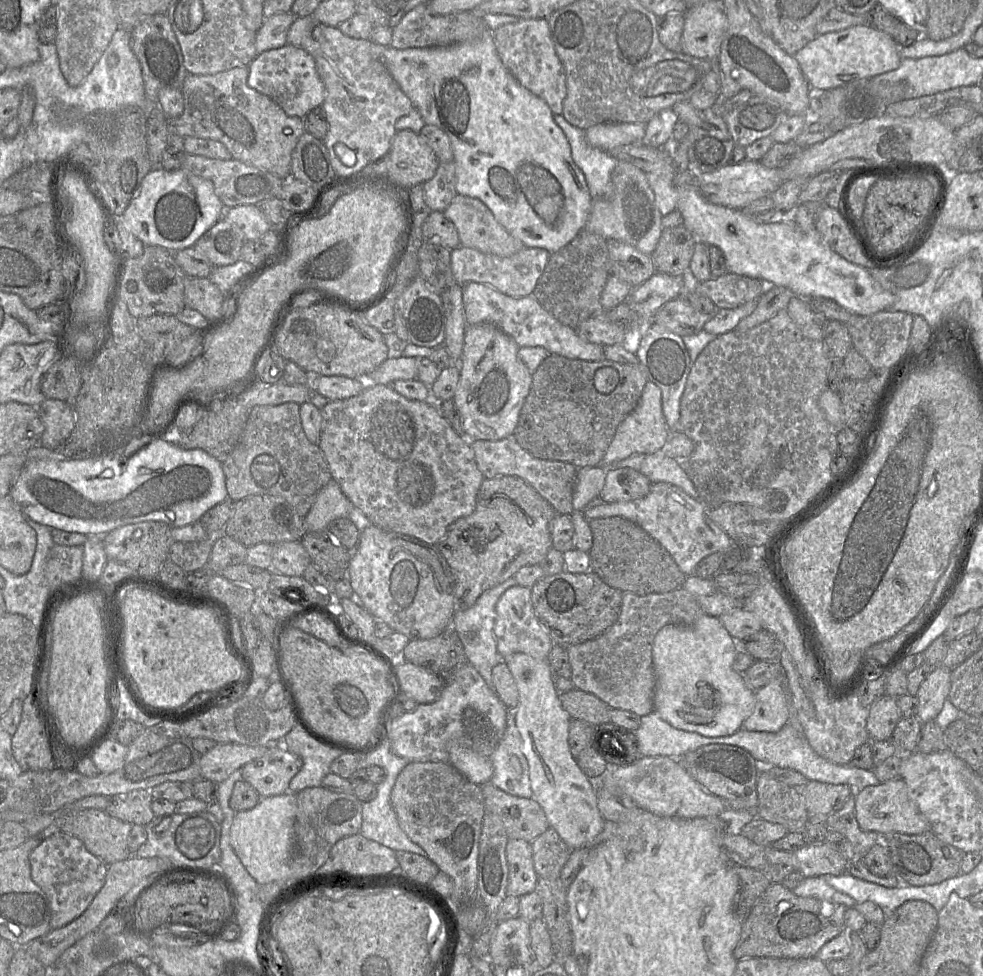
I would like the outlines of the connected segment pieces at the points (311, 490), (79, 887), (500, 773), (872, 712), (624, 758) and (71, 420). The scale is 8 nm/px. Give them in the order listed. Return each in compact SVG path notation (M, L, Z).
M295 402L250 408L238 444L227 459L221 462L229 501L237 502L253 495L282 497L301 517L306 517L318 493L332 479L332 476L319 446L307 439L302 428L299 410L300 405Z
M55 832L31 852L30 867L33 881L50 902L50 927L58 929L78 918L87 909L105 883L108 865L90 853L80 839Z
M508 710L504 735L489 759L494 770L490 783L507 794L532 798L529 764L522 752L522 738L515 725L514 711Z
M886 694L881 696L868 708L869 741L891 740L893 731L901 718L897 698Z
M604 723L594 727L593 747L607 764L631 765L641 755L634 732L613 723Z
M46 398L37 408L44 424L40 445L56 450L74 429L76 414L73 402Z

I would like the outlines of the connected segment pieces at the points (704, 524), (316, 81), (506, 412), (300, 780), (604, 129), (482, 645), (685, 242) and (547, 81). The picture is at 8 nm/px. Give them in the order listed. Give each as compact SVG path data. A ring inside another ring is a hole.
M666 482L652 483L646 496L633 501L604 502L596 498L584 510L584 515L588 520L619 516L634 522L671 554L687 577L694 574L697 565L707 556L734 546L734 541L708 517L702 501Z
M286 44L281 48L264 51L255 56L248 69L248 85L270 97L288 116L304 118L325 100L325 85L317 72L316 63L302 47Z
M492 324L467 325L458 360L459 381L453 400L468 440L513 437L520 411L532 385L532 373L518 355L518 344Z
M296 724L282 739L282 745L299 755L303 766L291 779L289 791L298 793L305 788L322 786L323 778L331 773L332 762L347 750L325 744Z
M601 123L585 130L588 143L604 151L622 145L640 143L645 133L644 123Z
M510 578L486 590L470 608L464 611L455 611L451 620L451 627L458 633L463 644L466 662L479 672L489 687L493 687L492 669L502 661L497 651L496 637L494 634L495 607L502 594L516 585L517 581L515 578Z
M683 225L663 229L652 259L657 272L681 275L688 271L697 239Z
M519 19L492 31L499 57L516 80L536 96L542 98L554 115L561 114L567 94L566 76L559 60L547 19Z

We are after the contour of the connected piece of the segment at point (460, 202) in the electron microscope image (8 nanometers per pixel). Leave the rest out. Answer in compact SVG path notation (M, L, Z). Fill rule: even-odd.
M457 194L443 211L457 229L461 246L477 249L486 254L508 257L526 246L500 225L490 209L479 199Z

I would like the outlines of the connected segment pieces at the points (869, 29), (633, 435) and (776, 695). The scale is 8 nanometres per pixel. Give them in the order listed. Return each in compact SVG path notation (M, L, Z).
M869 24L817 36L794 57L814 92L823 92L845 86L854 80L869 79L895 70L902 61L892 37Z
M648 380L636 408L619 424L615 435L602 458L600 466L613 464L632 455L652 454L661 449L671 437L662 408L662 391Z
M781 667L781 677L774 679L758 691L755 691L755 707L752 714L744 721L743 728L756 732L778 732L789 722L788 691L785 689Z

